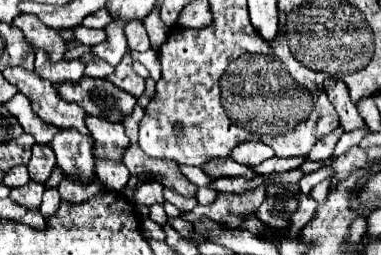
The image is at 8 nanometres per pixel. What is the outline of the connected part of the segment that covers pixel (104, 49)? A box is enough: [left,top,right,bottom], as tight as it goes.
[92,20,128,66]

